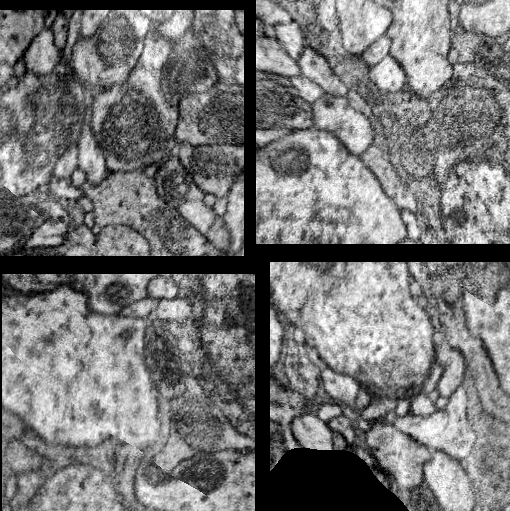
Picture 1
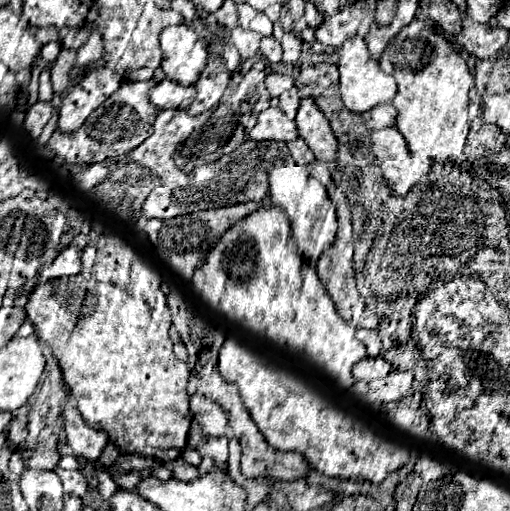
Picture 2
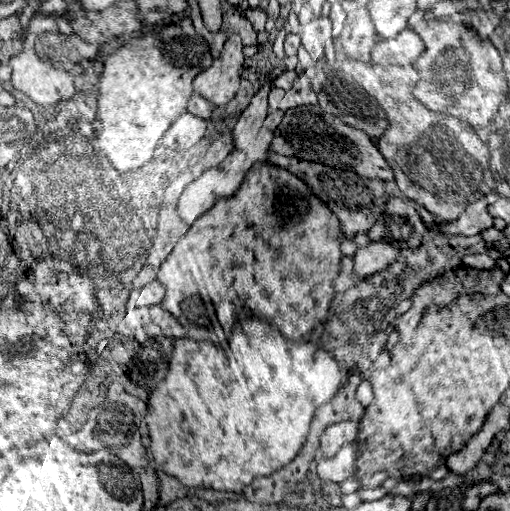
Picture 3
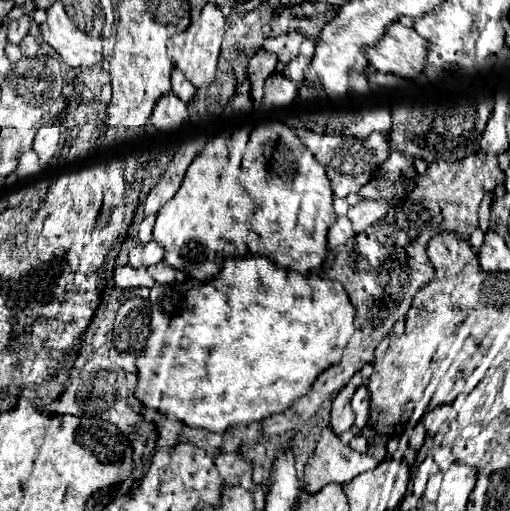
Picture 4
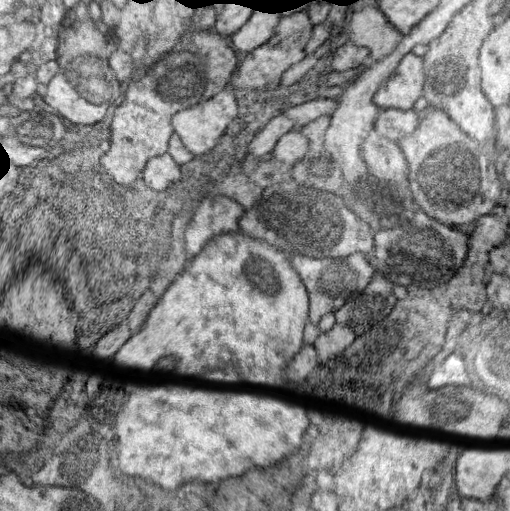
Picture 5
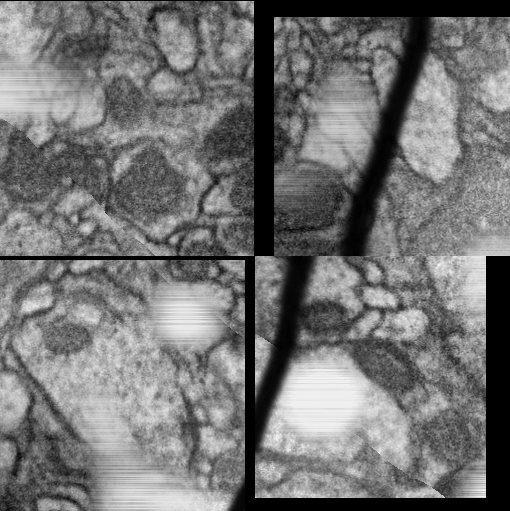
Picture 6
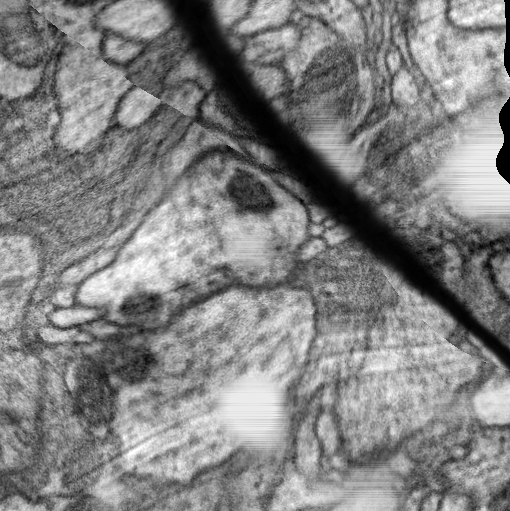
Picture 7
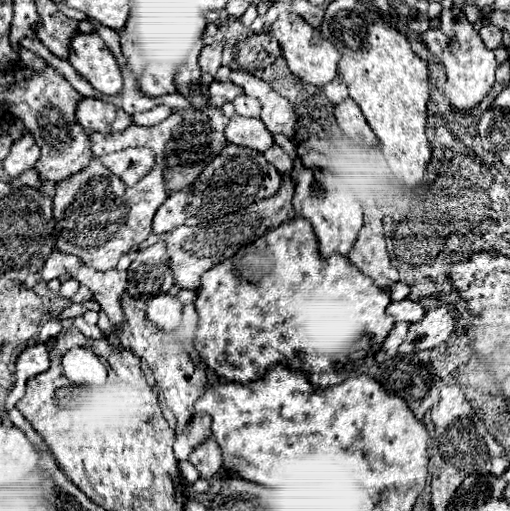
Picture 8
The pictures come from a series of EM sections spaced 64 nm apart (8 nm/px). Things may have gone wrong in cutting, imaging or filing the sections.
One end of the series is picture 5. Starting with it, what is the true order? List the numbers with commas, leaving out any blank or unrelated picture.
5, 7, 4, 1, 2, 3, 6, 8

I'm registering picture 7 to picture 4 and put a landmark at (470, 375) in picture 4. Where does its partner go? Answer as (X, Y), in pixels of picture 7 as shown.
(438, 399)

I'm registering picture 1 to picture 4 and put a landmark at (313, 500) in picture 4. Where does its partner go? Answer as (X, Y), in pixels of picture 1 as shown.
(456, 465)

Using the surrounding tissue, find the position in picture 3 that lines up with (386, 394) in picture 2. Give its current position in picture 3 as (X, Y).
(134, 327)

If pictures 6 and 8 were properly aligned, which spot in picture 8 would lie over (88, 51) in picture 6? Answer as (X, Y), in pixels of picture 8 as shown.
(14, 85)

